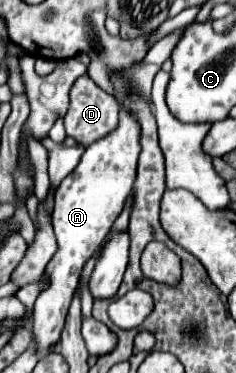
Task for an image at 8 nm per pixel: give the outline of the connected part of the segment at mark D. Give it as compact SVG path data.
M83 75L75 81L73 89L71 89L71 105L69 105L69 111L65 115L65 131L67 131L67 137L73 137L77 143L89 147L91 143L99 141L101 137L107 137L113 129L117 129L119 125L119 107L115 103L115 99L107 93L103 93L93 81L89 75Z

